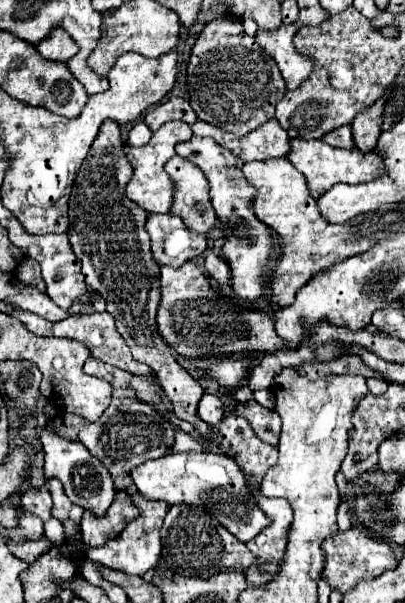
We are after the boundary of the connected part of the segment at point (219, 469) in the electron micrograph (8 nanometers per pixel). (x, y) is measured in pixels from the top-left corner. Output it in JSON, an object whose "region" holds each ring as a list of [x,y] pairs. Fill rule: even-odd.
{"region":[[[220,453],[164,455],[162,459],[146,461],[144,465],[136,467],[132,471],[132,479],[144,497],[162,499],[170,505],[204,505],[242,543],[248,543],[272,523],[272,519],[258,507],[254,495],[248,491],[246,479],[242,477],[242,471],[238,471],[238,465]]]}

